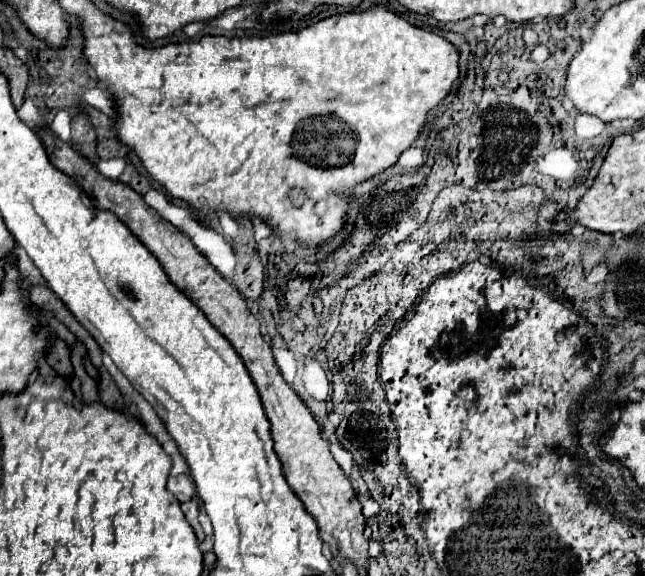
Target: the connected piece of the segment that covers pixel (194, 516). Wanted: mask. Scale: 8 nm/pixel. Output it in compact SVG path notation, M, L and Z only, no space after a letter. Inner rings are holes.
M194 498L192 502L184 502L184 504L182 504L182 512L184 512L188 524L194 528L198 542L202 542L202 540L204 540L204 532L202 532L202 526L200 526L200 522L198 522L198 500Z

